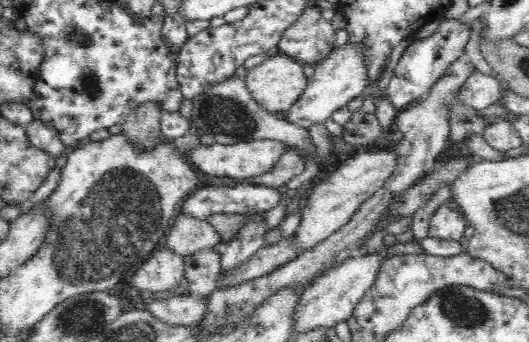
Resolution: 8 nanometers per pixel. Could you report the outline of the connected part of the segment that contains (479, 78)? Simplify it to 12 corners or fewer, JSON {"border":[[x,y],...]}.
{"border":[[474,71],[455,102],[482,110],[502,98],[501,79]]}

